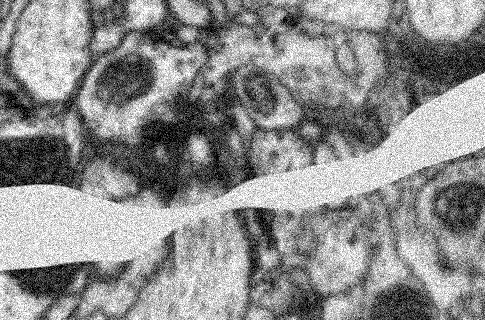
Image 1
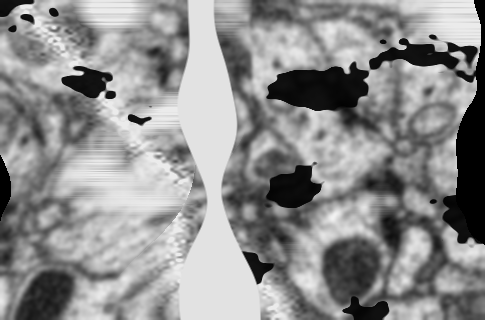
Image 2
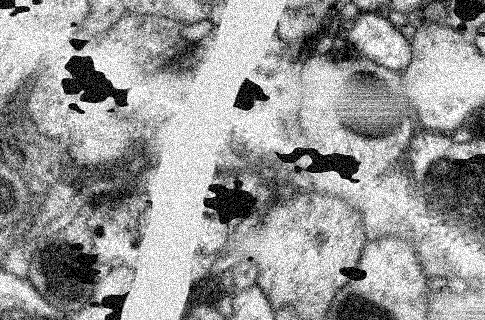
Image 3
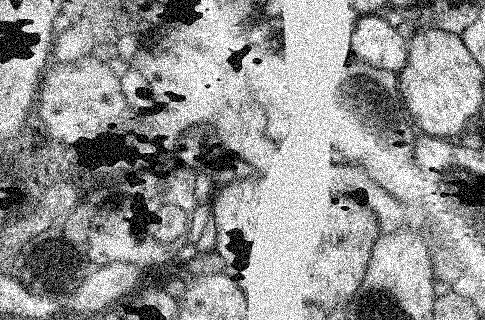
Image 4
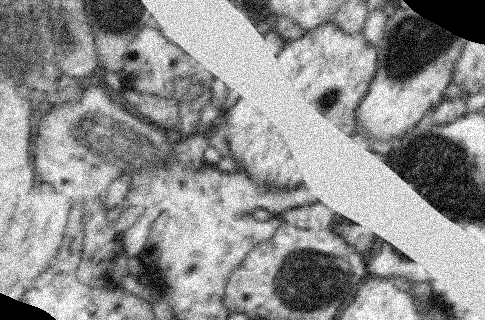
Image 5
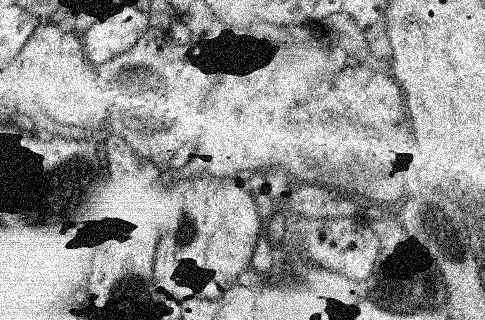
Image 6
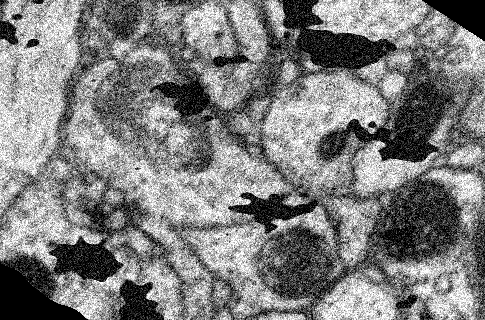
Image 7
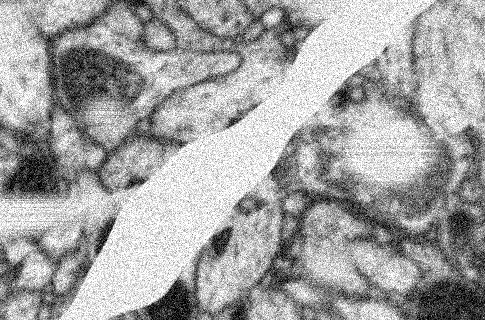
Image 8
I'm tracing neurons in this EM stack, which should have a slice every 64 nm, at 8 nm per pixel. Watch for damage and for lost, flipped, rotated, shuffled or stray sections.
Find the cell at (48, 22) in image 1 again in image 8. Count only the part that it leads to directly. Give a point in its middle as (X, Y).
(4, 58)

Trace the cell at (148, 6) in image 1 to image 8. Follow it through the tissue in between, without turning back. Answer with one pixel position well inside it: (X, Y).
(72, 4)

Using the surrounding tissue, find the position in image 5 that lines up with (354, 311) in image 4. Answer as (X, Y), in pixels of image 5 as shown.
(387, 36)

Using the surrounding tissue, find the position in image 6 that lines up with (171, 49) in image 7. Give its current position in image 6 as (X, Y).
(374, 215)

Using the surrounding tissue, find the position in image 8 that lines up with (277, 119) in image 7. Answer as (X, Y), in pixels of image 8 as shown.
(270, 222)

